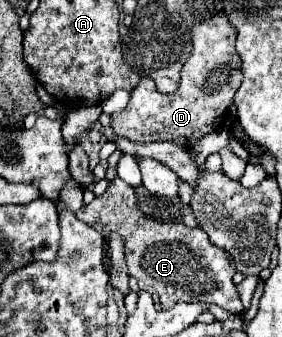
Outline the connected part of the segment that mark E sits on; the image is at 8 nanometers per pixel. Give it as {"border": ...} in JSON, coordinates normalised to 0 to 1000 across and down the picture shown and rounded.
{"border":[[[426,525],[390,537],[362,585],[340,585],[319,608],[298,608],[277,626],[277,650],[312,668],[355,662],[376,680],[376,706],[379,691],[404,680],[440,703],[454,816],[475,816],[489,828],[496,858],[567,887],[574,923],[638,893],[752,899],[837,935],[865,923],[851,869],[823,840],[837,792],[816,757],[794,739],[752,727],[738,697],[709,674],[660,674],[645,662],[567,662],[511,644],[482,620],[475,561],[447,549]]]}

